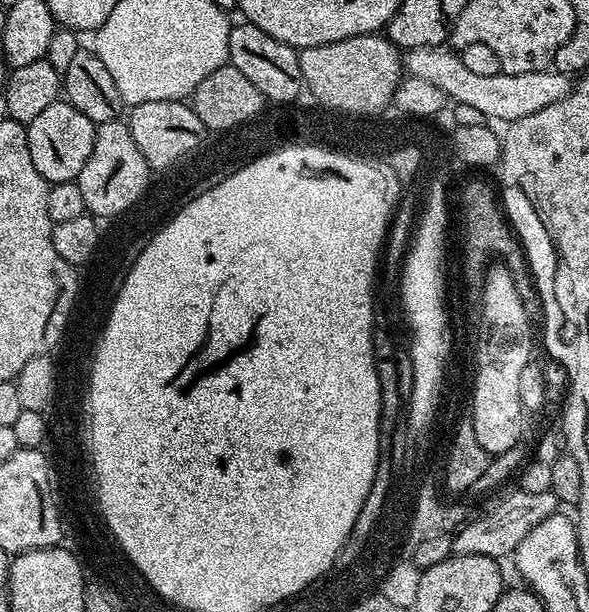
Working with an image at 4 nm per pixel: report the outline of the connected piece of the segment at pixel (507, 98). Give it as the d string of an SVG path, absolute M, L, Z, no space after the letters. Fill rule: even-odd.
M447 46L412 48L403 56L403 66L407 76L416 76L417 78L422 78L424 82L431 83L432 86L437 86L437 90L441 90L447 95L448 101L473 106L474 109L480 112L483 118L491 122L494 120L520 120L529 114L537 114L537 110L543 110L545 106L549 106L553 102L568 96L573 88L573 80L570 75L554 70L530 72L529 74L513 74L512 76L508 76L504 71L488 75L473 74L465 66L462 55Z

